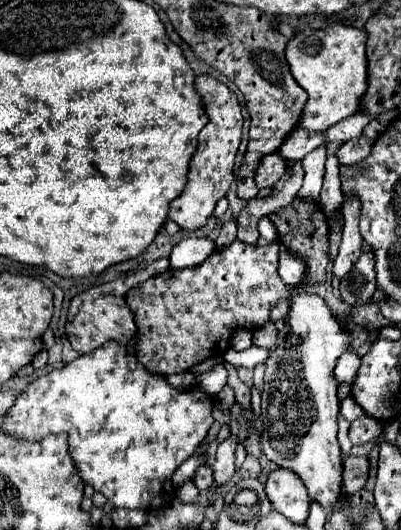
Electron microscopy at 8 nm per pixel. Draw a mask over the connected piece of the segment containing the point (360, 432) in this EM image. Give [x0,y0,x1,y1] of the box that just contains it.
[350,415,382,445]

